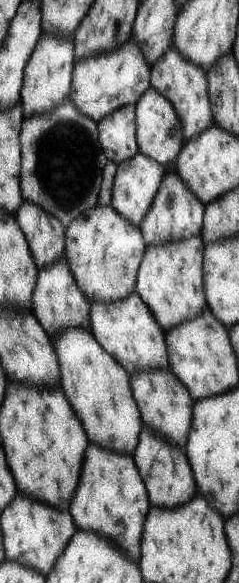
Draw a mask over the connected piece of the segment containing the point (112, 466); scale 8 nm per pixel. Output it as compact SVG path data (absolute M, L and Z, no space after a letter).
M96 443L86 447L82 473L68 510L76 527L105 536L119 546L127 558L136 561L140 557L140 537L150 505L147 488L132 455L114 453Z

